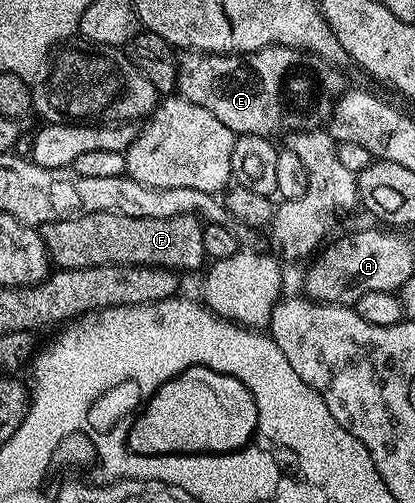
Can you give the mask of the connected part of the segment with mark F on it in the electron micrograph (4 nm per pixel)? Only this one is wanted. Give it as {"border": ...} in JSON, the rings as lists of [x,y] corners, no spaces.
{"border":[[[90,213],[46,223],[39,228],[39,232],[49,260],[60,269],[121,263],[131,267],[164,267],[168,271],[185,273],[205,266],[202,245],[204,226],[194,215],[122,217],[122,213]]]}

